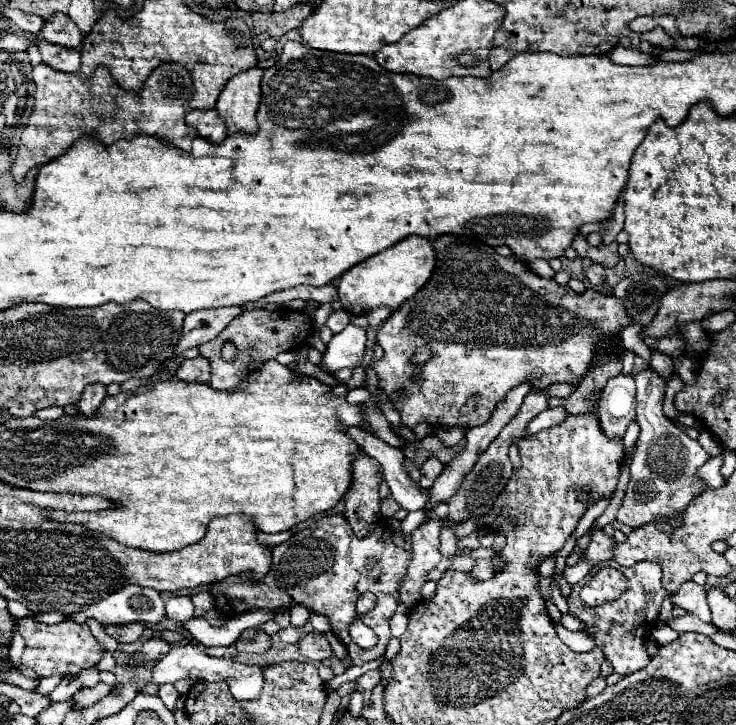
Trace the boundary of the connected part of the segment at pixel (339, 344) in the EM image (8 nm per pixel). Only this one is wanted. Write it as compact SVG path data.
M348 323L326 345L326 351L322 353L320 369L330 375L334 375L344 367L356 369L362 361L364 349L366 349L366 329L354 323Z

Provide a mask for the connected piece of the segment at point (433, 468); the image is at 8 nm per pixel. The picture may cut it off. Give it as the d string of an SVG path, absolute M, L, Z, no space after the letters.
M428 457L426 463L422 463L422 467L420 467L420 471L422 471L420 487L430 489L430 487L434 485L434 479L442 473L442 469L444 469L444 465L442 465L440 459L436 459L436 457Z

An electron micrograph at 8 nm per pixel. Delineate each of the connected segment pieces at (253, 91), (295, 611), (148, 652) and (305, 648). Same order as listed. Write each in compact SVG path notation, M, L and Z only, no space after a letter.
M252 67L234 75L218 97L216 111L228 125L228 133L246 131L252 133L258 129L256 123L256 109L260 103L260 79L262 67Z
M294 605L290 607L290 621L292 625L304 625L310 617L310 611L304 605Z
M154 635L154 637L150 637L150 639L142 645L140 651L144 653L144 657L146 657L148 661L156 661L156 659L160 659L160 655L164 655L164 653L170 651L170 649L172 649L172 643L168 643L166 639Z
M318 631L304 635L298 643L298 649L310 661L322 661L332 655L332 649L330 649L328 641L324 639L324 633L318 633Z

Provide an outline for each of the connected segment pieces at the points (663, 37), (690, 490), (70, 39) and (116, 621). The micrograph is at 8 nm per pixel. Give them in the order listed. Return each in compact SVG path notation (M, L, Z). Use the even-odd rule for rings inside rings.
M662 27L652 29L652 31L648 31L648 33L638 33L638 37L640 37L640 39L646 39L646 41L658 45L658 47L664 47L664 49L670 49L670 47L672 47L672 41L670 41L670 37L668 37L666 33L662 33Z
M646 367L634 375L636 379L636 421L640 425L638 447L630 463L630 483L626 487L624 499L616 513L616 519L630 527L640 527L654 521L656 517L672 517L692 501L704 483L696 477L696 469L708 461L708 453L682 433L662 411L666 381L652 369Z
M56 13L44 21L38 39L46 39L50 43L58 43L64 47L80 47L82 31L66 13Z
M124 585L120 591L108 595L106 599L98 601L96 605L88 607L86 611L79 611L72 615L66 615L59 611L51 613L38 613L34 616L34 620L39 623L53 625L65 620L75 623L84 623L88 618L96 619L102 625L124 625L124 623L144 623L144 625L154 625L160 623L164 619L164 601L160 599L160 593L156 589L146 589L146 587L138 587L138 585Z

